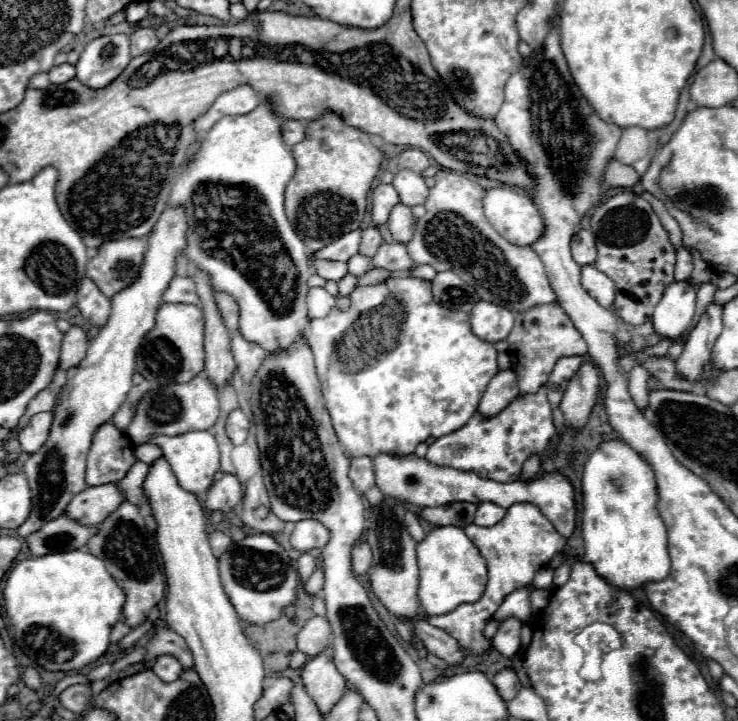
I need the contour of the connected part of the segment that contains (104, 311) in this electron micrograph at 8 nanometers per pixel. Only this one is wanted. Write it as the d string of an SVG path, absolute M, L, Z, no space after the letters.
M91 278L81 280L79 292L77 292L77 308L81 310L83 318L93 326L103 328L103 324L107 324L109 298L103 296L103 292L99 292L99 288Z

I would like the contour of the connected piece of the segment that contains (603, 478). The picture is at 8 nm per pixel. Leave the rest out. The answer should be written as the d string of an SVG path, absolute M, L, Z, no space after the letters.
M607 440L601 442L599 448L591 454L583 472L583 540L585 540L585 556L583 560L593 564L597 574L607 582L619 588L639 588L649 580L663 580L669 576L669 554L667 554L667 530L663 518L657 510L657 484L653 468L625 442L625 440Z

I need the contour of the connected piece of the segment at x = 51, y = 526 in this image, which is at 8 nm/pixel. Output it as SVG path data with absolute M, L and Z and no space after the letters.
M63 512L59 518L49 520L41 530L31 534L27 538L27 544L33 556L45 556L63 550L81 550L97 532L99 526L83 526Z

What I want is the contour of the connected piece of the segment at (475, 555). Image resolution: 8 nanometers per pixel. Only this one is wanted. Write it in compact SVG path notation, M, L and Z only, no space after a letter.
M441 526L431 530L427 538L417 544L417 558L421 578L419 600L429 616L449 614L457 606L477 602L483 596L487 584L487 566L479 548L475 548L461 528Z

